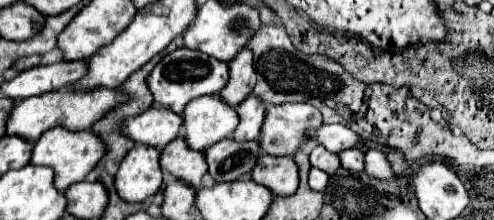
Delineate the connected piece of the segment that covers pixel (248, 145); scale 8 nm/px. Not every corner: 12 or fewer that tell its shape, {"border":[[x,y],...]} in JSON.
{"border":[[257,141],[205,149],[215,181],[243,179],[261,157]]}

